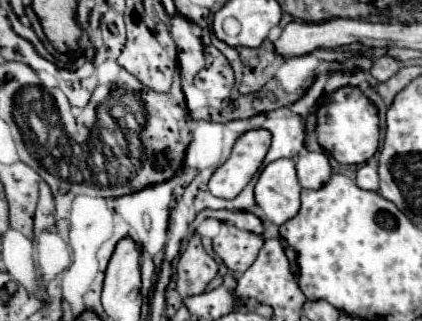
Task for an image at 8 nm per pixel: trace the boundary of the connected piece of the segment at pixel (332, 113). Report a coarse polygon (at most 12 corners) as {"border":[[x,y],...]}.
{"border":[[360,87],[316,107],[316,137],[340,165],[380,145],[378,107]]}

